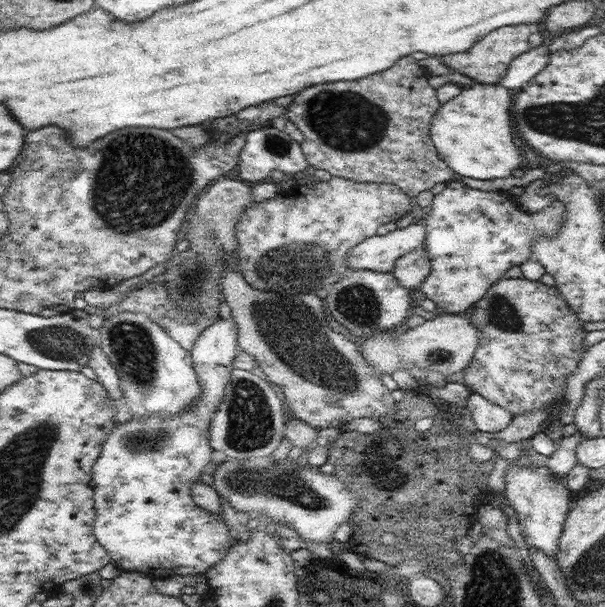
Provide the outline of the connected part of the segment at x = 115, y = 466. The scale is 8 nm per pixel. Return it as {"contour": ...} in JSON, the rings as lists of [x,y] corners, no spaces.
{"contour":[[[233,318],[215,320],[195,340],[190,352],[200,381],[200,400],[177,416],[132,417],[128,423],[117,423],[115,430],[105,439],[91,476],[96,509],[94,534],[109,554],[110,562],[120,571],[139,572],[153,579],[205,574],[225,559],[235,544],[223,516],[210,514],[194,502],[191,485],[201,483],[201,474],[212,466],[214,450],[209,442],[209,427],[230,380],[238,348],[236,321]]]}

